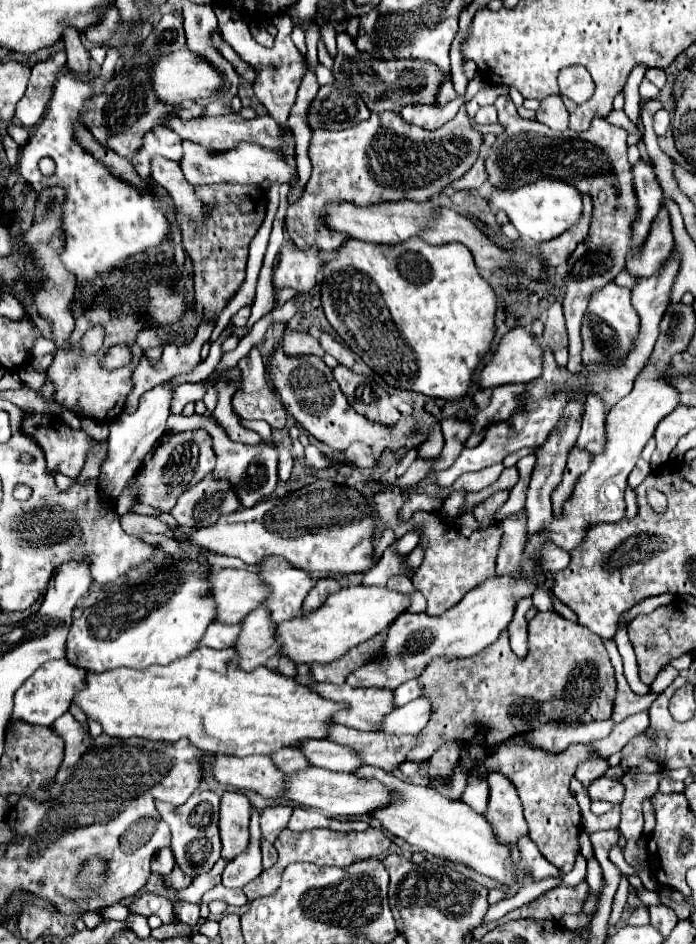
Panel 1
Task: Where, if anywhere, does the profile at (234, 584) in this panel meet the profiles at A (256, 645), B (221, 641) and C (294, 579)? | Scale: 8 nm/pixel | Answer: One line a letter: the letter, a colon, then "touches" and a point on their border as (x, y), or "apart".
A: touches (248, 613)
B: touches (226, 623)
C: touches (265, 584)

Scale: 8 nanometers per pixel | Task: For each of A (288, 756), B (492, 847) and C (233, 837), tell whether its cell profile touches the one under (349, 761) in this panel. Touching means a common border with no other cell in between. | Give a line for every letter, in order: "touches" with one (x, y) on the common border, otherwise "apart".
A: touches (304, 755)
B: touches (358, 767)
C: apart

